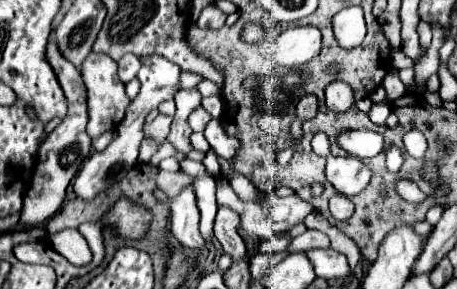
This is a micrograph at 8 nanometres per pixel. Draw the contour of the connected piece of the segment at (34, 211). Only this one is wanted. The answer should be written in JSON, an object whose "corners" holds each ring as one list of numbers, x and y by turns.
{"corners":[[48,40,46,46,46,60,48,64,54,68,58,82,66,94,68,100,68,114,66,118,46,136,46,140,40,146,38,152,38,162,34,168,34,176,30,182,30,188,26,190,24,196,24,208,22,208,22,224,24,226,40,226,44,220,52,218,64,196,66,196,66,186,70,184,70,180,76,176,76,172,80,170,80,166,86,162,86,158,90,156,90,138,86,134,86,122,88,122,88,114,86,114,86,86,80,78,80,70,76,70,58,50,56,42]]}

